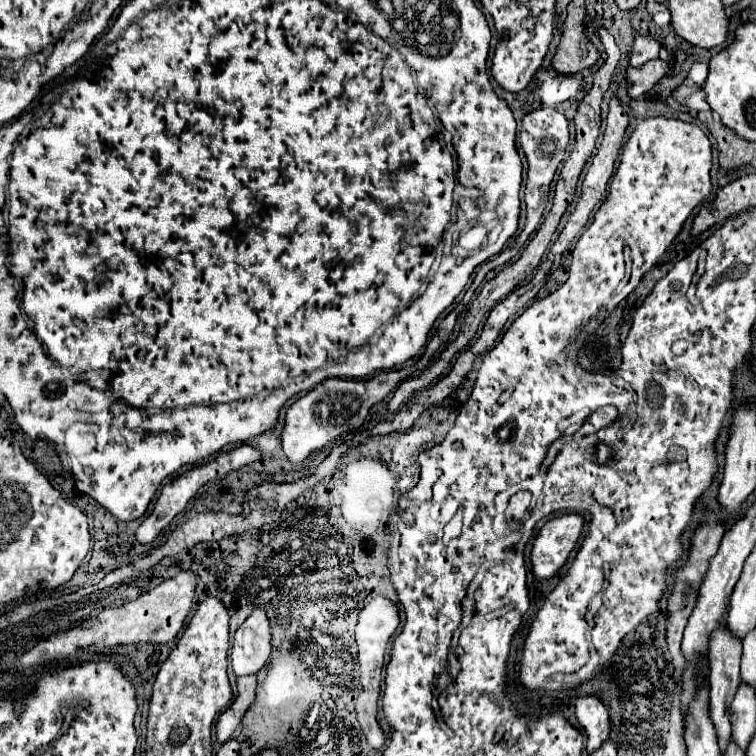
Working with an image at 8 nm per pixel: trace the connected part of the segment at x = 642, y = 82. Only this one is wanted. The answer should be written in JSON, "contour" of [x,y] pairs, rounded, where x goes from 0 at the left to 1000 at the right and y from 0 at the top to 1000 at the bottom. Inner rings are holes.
{"contour":[[[874,77],[858,79],[856,85],[845,90],[829,90],[829,106],[832,106],[832,127],[845,130],[856,124],[872,106],[885,95],[885,85],[877,82]]]}

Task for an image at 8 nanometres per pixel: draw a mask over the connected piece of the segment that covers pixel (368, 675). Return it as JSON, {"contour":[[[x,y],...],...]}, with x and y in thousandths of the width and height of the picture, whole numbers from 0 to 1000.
{"contour":[[[499,788],[493,791],[478,810],[475,810],[475,823],[470,828],[470,841],[472,841],[472,854],[475,854],[475,881],[478,881],[478,915],[472,921],[472,929],[470,929],[470,944],[472,944],[472,952],[478,958],[478,966],[485,976],[485,984],[491,989],[504,989],[507,981],[509,981],[509,974],[496,952],[499,947],[499,926],[501,926],[501,907],[504,907],[504,889],[507,889],[507,870],[509,870],[509,857],[512,857],[512,849],[517,844],[517,839],[522,836],[522,831],[528,828],[528,807],[525,802],[507,791],[507,788]]]}

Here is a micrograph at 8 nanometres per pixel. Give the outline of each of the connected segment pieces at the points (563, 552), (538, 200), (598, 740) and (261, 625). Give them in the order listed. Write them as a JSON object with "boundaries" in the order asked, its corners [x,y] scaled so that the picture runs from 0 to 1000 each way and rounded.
{"boundaries":[[[[745,680],[721,690],[702,725],[702,754],[713,767],[731,765],[750,743],[771,698],[769,680]]],[[[713,143],[700,151],[694,151],[689,161],[689,175],[687,175],[687,190],[697,206],[700,222],[697,222],[697,243],[694,243],[694,272],[697,272],[697,296],[687,313],[684,323],[694,323],[701,312],[709,307],[716,296],[721,272],[726,267],[726,246],[731,241],[731,233],[737,228],[739,214],[747,209],[747,198],[753,190],[753,161],[750,156],[731,146],[731,143]]],[[[790,921],[763,923],[761,944],[769,963],[776,968],[776,997],[782,997],[800,979],[806,979],[806,944]]],[[[337,804],[335,812],[316,828],[308,844],[306,857],[306,881],[311,894],[340,892],[358,862],[358,828],[345,804]]]]}

